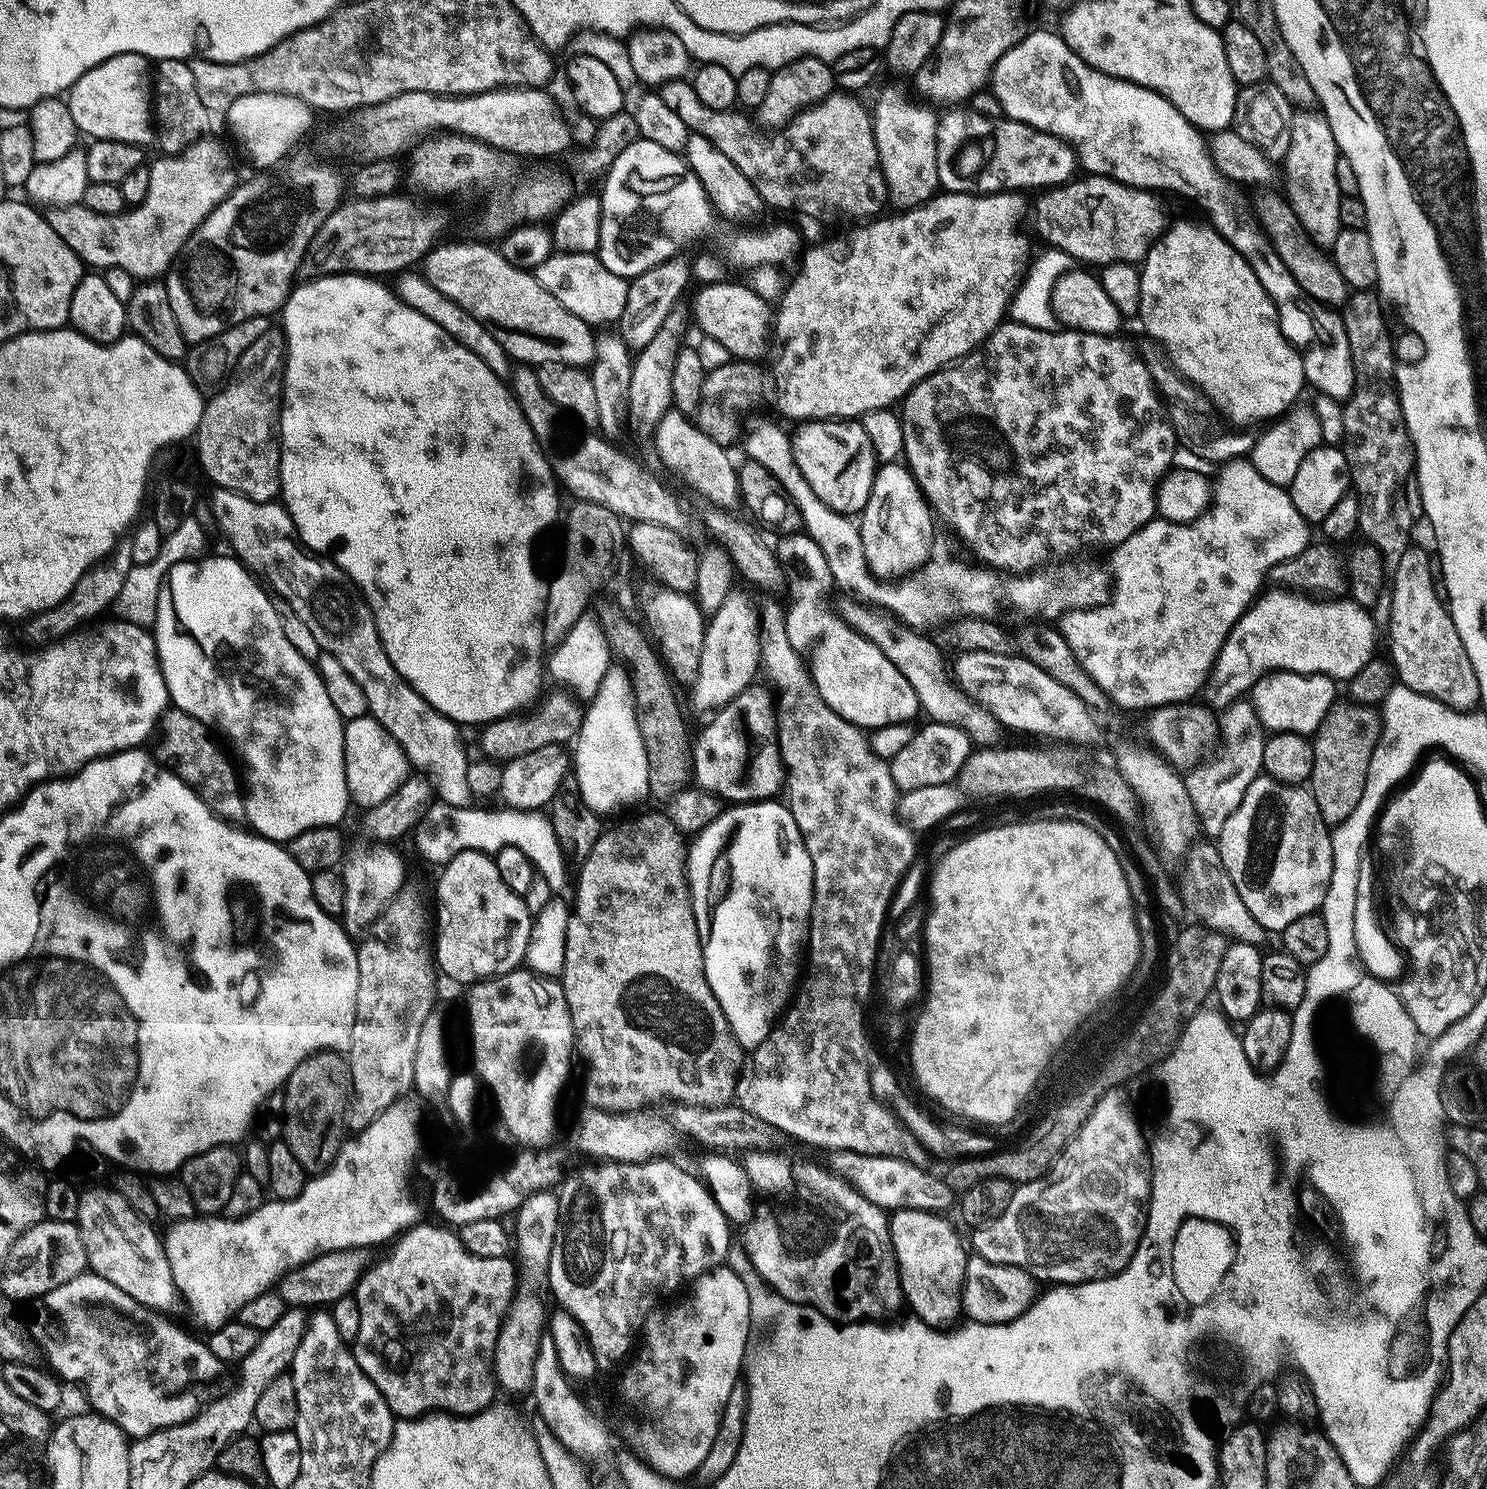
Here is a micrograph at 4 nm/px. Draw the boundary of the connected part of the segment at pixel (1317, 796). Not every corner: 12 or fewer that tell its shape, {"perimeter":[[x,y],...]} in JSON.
{"perimeter":[[1337,702],[1311,737],[1325,824],[1354,814],[1382,716]]}

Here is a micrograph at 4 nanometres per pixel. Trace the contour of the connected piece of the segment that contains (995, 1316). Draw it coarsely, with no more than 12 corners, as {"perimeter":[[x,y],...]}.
{"perimeter":[[969,1255],[971,1323],[1017,1320],[1037,1295],[1029,1269]]}

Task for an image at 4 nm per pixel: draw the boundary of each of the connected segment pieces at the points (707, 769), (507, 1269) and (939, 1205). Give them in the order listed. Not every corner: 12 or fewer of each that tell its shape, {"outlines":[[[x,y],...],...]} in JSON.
{"outlines":[[[750,686],[695,737],[691,779],[724,802],[786,784],[773,705]],[[417,1222],[357,1281],[393,1417],[493,1403],[508,1256]],[[831,1153],[879,1208],[947,1213],[945,1177],[897,1156]]]}

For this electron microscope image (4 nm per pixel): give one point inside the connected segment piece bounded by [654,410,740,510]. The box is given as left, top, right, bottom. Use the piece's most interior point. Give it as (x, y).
(682, 447)

